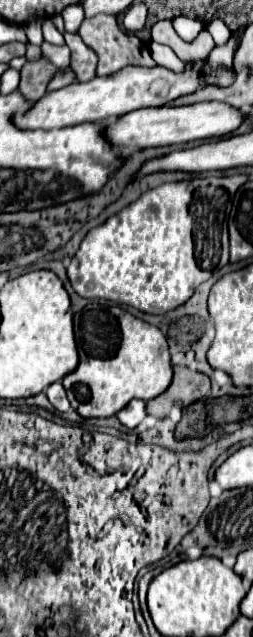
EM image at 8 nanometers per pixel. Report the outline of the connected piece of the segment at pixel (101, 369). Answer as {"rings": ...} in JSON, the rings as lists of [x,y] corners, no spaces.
{"rings":[[[88,302],[82,312],[74,316],[74,336],[78,344],[80,364],[78,368],[64,376],[62,384],[68,392],[68,400],[72,408],[82,418],[110,418],[120,412],[130,400],[152,400],[160,396],[172,382],[172,364],[170,364],[170,352],[166,336],[160,332],[160,328],[132,316],[130,312],[122,310],[120,306],[106,306],[100,302]]]}

